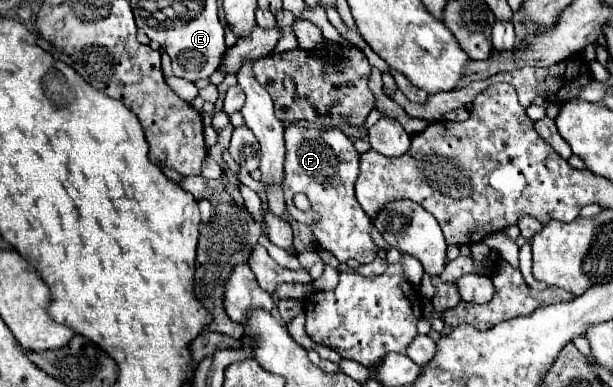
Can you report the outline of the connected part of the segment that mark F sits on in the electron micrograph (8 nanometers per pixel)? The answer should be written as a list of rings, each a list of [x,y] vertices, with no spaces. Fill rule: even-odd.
[[[291,124],[285,128],[285,146],[287,158],[285,158],[283,194],[291,218],[311,226],[317,236],[319,248],[335,254],[339,262],[347,262],[349,258],[361,264],[373,262],[377,256],[377,246],[369,236],[373,224],[355,198],[353,186],[359,174],[359,154],[353,148],[351,140],[337,128],[317,130]],[[295,194],[305,194],[309,198],[311,202],[309,212],[301,212],[293,204]]]

